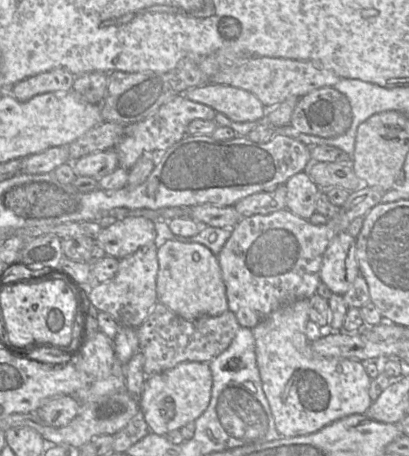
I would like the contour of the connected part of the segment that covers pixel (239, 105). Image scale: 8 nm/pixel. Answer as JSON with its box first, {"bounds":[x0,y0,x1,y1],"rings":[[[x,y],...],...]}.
{"bounds":[183,84,268,122],"rings":[[[206,84],[188,89],[183,95],[210,106],[235,122],[258,121],[268,110],[251,92],[230,85]]]}

